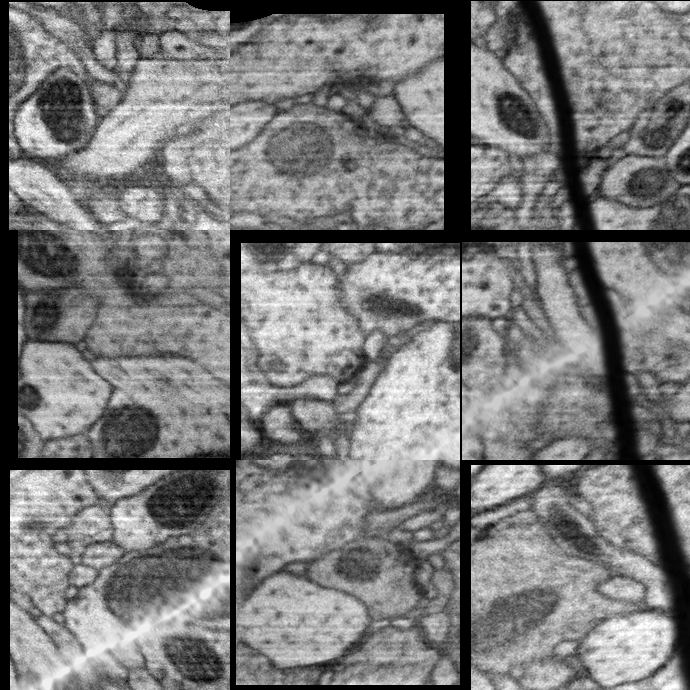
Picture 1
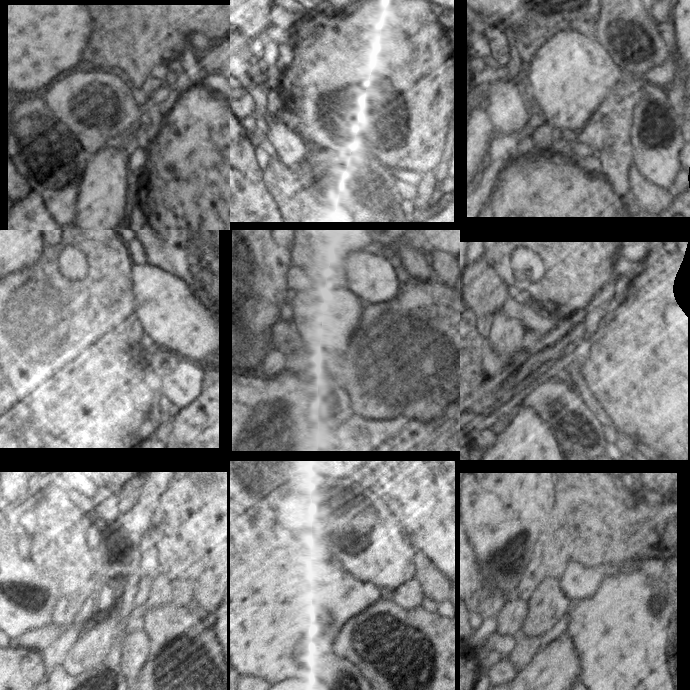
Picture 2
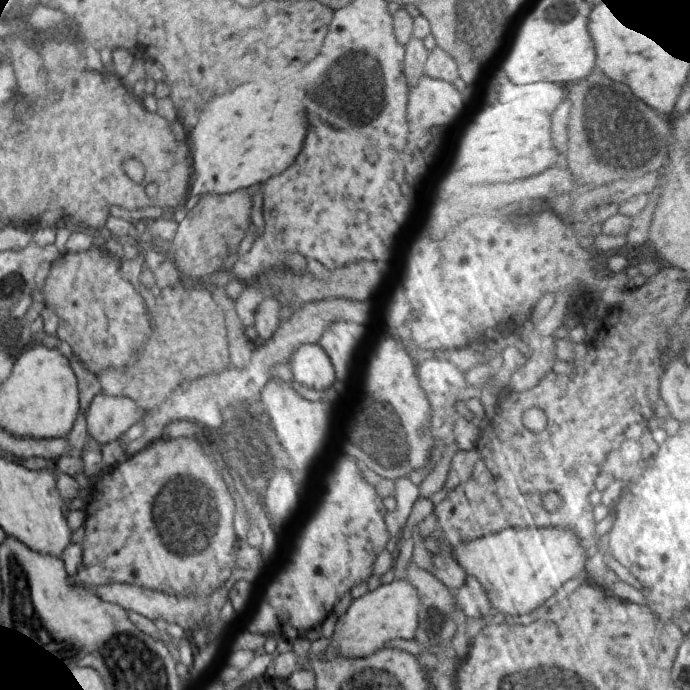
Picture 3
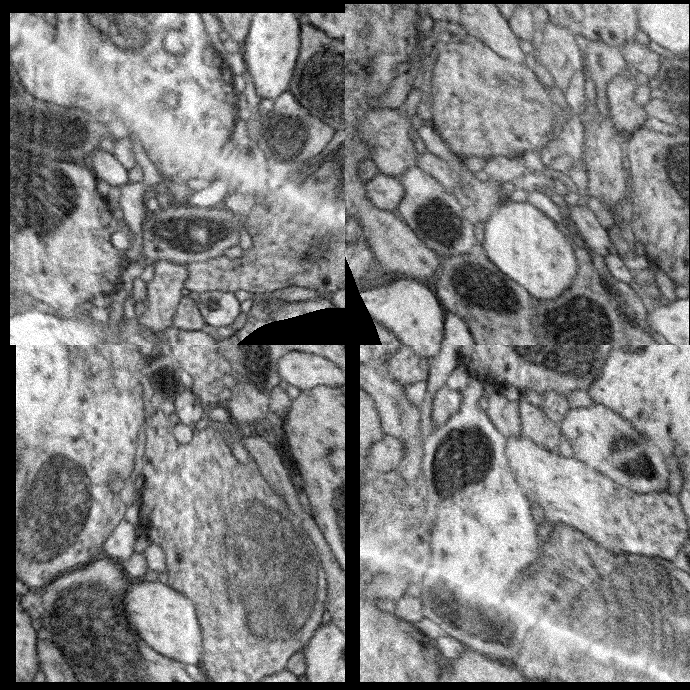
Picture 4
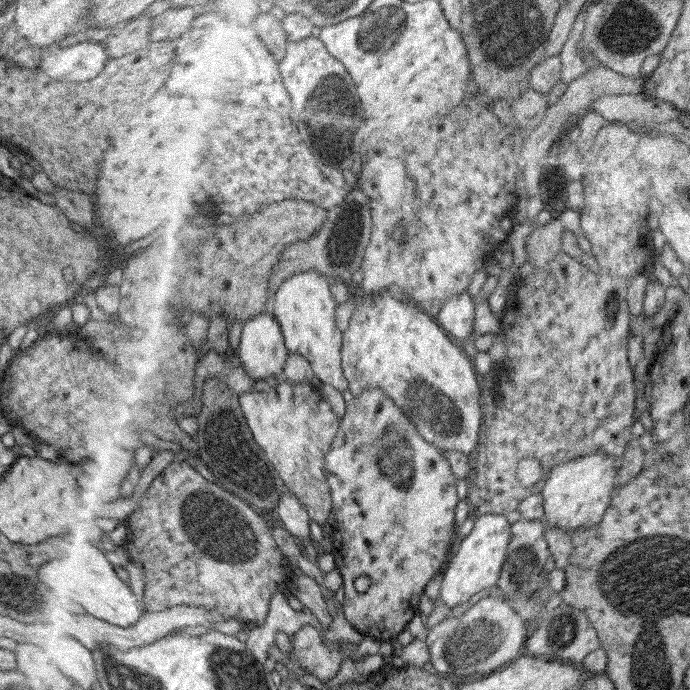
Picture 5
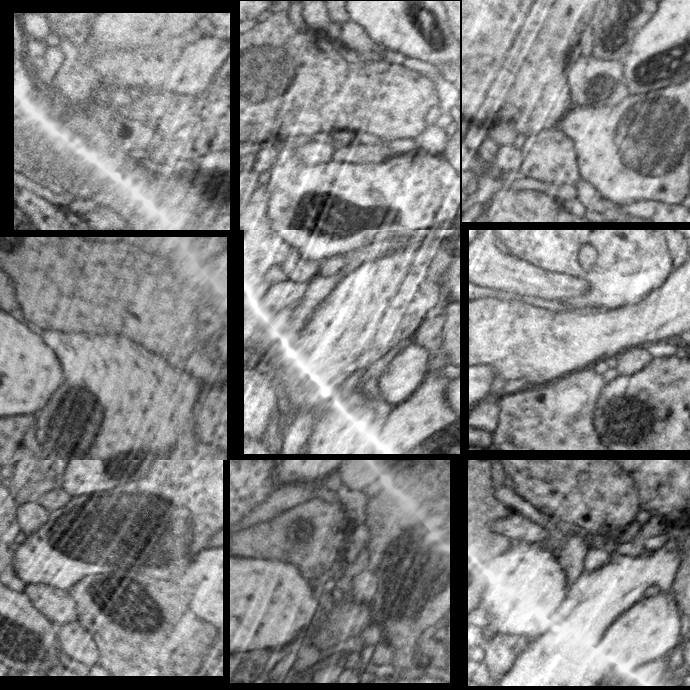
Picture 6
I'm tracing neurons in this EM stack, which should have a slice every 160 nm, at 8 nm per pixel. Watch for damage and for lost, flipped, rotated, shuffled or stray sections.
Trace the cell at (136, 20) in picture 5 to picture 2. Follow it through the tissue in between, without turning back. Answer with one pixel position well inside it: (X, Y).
(547, 605)

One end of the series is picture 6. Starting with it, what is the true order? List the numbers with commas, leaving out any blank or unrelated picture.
6, 1, 3, 5, 2, 4

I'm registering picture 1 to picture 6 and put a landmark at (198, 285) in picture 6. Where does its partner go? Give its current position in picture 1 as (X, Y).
(248, 343)

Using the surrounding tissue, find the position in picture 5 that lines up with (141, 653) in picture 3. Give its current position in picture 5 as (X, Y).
(232, 665)

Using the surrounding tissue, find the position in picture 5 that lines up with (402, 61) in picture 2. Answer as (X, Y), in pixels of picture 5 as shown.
(180, 553)

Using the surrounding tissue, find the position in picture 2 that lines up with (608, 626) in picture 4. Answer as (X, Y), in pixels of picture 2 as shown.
(434, 368)

